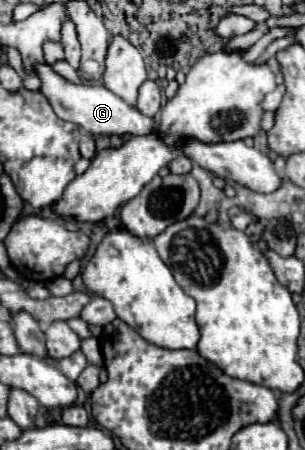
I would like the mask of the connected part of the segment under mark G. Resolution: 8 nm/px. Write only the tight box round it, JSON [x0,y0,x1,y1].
[34,63,156,135]

